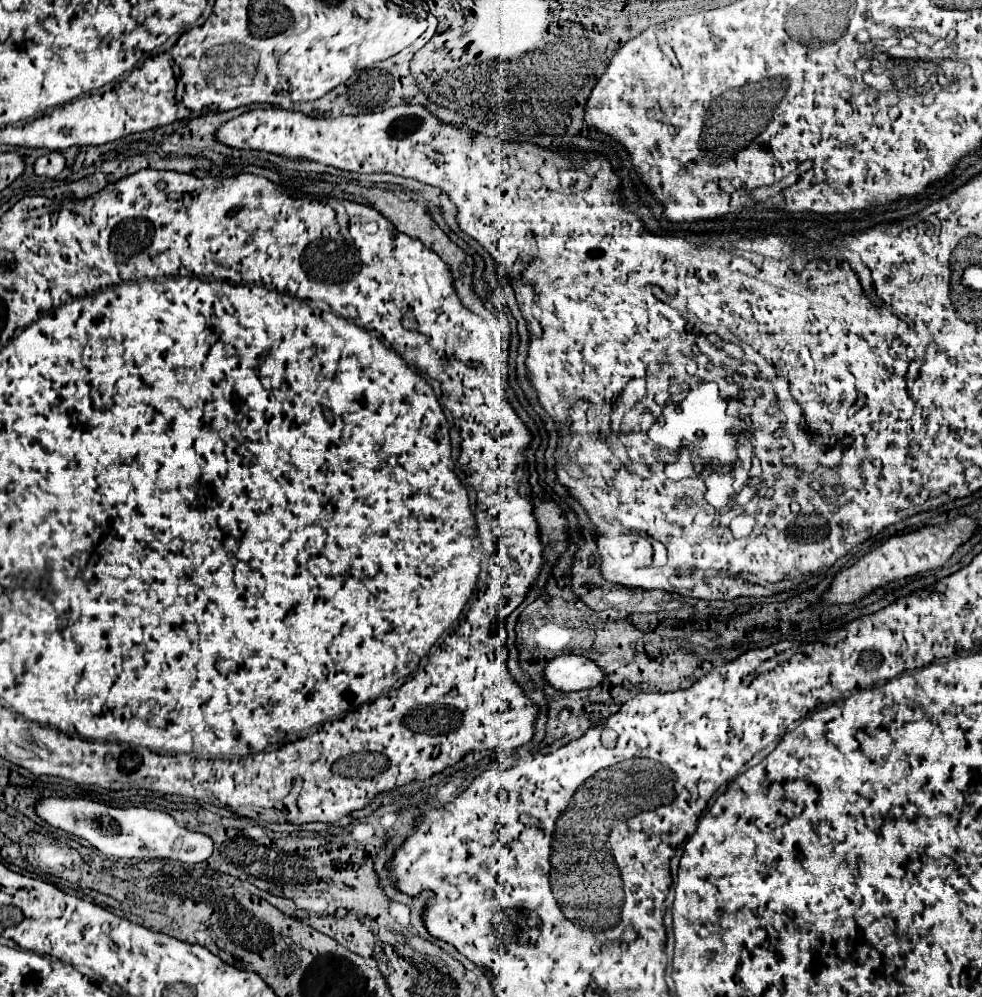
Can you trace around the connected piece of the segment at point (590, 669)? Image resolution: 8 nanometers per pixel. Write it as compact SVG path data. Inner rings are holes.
M563 654L553 658L545 668L545 680L561 692L577 692L595 688L605 678L605 672L587 656Z

